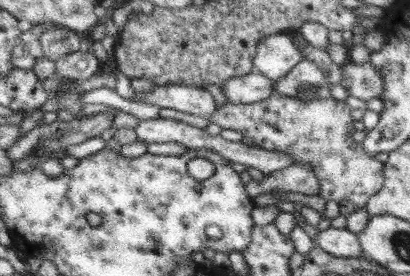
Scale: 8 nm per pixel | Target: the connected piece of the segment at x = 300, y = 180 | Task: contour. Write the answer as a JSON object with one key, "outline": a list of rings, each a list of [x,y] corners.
{"outline":[[[299,164],[289,165],[286,169],[267,174],[260,183],[251,180],[248,185],[245,186],[247,195],[252,198],[261,195],[261,193],[274,194],[277,188],[280,189],[281,192],[303,193],[303,195],[318,195],[320,192],[319,179],[313,176],[309,171],[306,171],[303,166],[299,166]]]}

